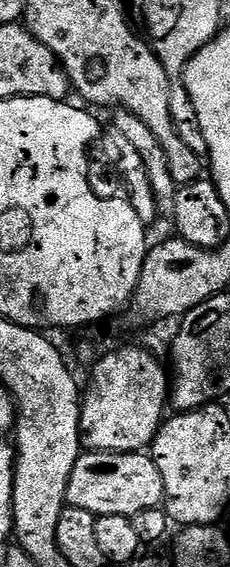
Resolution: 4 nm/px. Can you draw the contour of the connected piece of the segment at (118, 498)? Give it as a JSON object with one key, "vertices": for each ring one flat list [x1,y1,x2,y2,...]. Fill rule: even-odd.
{"vertices":[[109,450,81,453,68,480,66,502,97,516,126,516,131,518,146,508,160,506,164,500,162,478,151,453,115,454]]}

